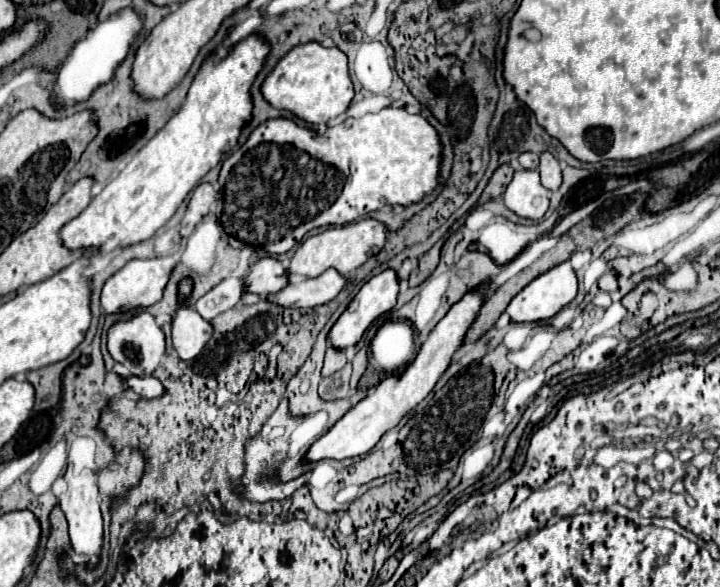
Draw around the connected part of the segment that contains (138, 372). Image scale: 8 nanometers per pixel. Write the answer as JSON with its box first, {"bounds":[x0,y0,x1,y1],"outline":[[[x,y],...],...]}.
{"bounds":[107,310,165,376],"outline":[[[143,310],[129,320],[117,320],[107,330],[107,350],[115,362],[123,364],[133,376],[151,376],[165,354],[165,332],[155,318]]]}

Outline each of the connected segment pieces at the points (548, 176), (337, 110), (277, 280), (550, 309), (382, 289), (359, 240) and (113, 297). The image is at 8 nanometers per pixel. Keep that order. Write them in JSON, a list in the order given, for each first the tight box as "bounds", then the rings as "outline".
[{"bounds":[539,152,561,190],"outline":[[[543,152],[541,154],[541,164],[539,164],[539,172],[541,172],[541,184],[549,190],[557,190],[561,186],[561,168],[557,158],[551,152]]]},{"bounds":[261,42,353,124],"outline":[[[307,42],[291,48],[261,84],[261,94],[279,110],[289,110],[297,118],[319,124],[343,114],[353,100],[353,82],[347,72],[347,56],[337,46],[325,48],[319,42]]]},{"bounds":[243,258,287,298],"outline":[[[261,258],[249,266],[249,274],[243,278],[243,290],[265,298],[271,292],[279,292],[287,284],[285,268],[275,258]]]},{"bounds":[507,262,577,322],"outline":[[[561,262],[547,270],[545,274],[537,276],[531,284],[527,284],[507,306],[507,314],[513,322],[537,322],[553,318],[563,306],[567,306],[577,296],[577,276],[569,262]]]},{"bounds":[329,268,399,350],"outline":[[[387,268],[387,270],[379,272],[379,274],[375,274],[371,280],[367,280],[361,286],[361,290],[355,294],[355,298],[347,306],[347,310],[339,316],[339,320],[331,328],[331,332],[329,332],[329,344],[333,348],[339,348],[339,350],[343,350],[347,346],[355,346],[361,340],[363,332],[369,328],[369,324],[375,318],[379,318],[381,314],[389,312],[397,304],[397,294],[399,294],[399,278],[397,278],[395,270]]]},{"bounds":[287,218,385,278],"outline":[[[365,218],[353,224],[345,224],[345,226],[335,226],[335,228],[327,228],[315,236],[309,236],[295,252],[295,256],[289,262],[287,272],[289,274],[299,274],[299,276],[307,276],[307,278],[315,278],[319,274],[323,274],[327,268],[335,268],[339,270],[339,274],[347,276],[349,272],[353,272],[355,268],[359,268],[369,256],[377,254],[383,244],[385,244],[385,224]]]},{"bounds":[101,250,181,312],"outline":[[[181,250],[167,258],[145,258],[145,260],[131,260],[127,262],[117,274],[113,274],[103,290],[101,290],[101,306],[105,312],[135,312],[141,308],[147,308],[161,300],[163,288],[167,284],[167,278],[173,270],[173,266],[179,262]]]}]

